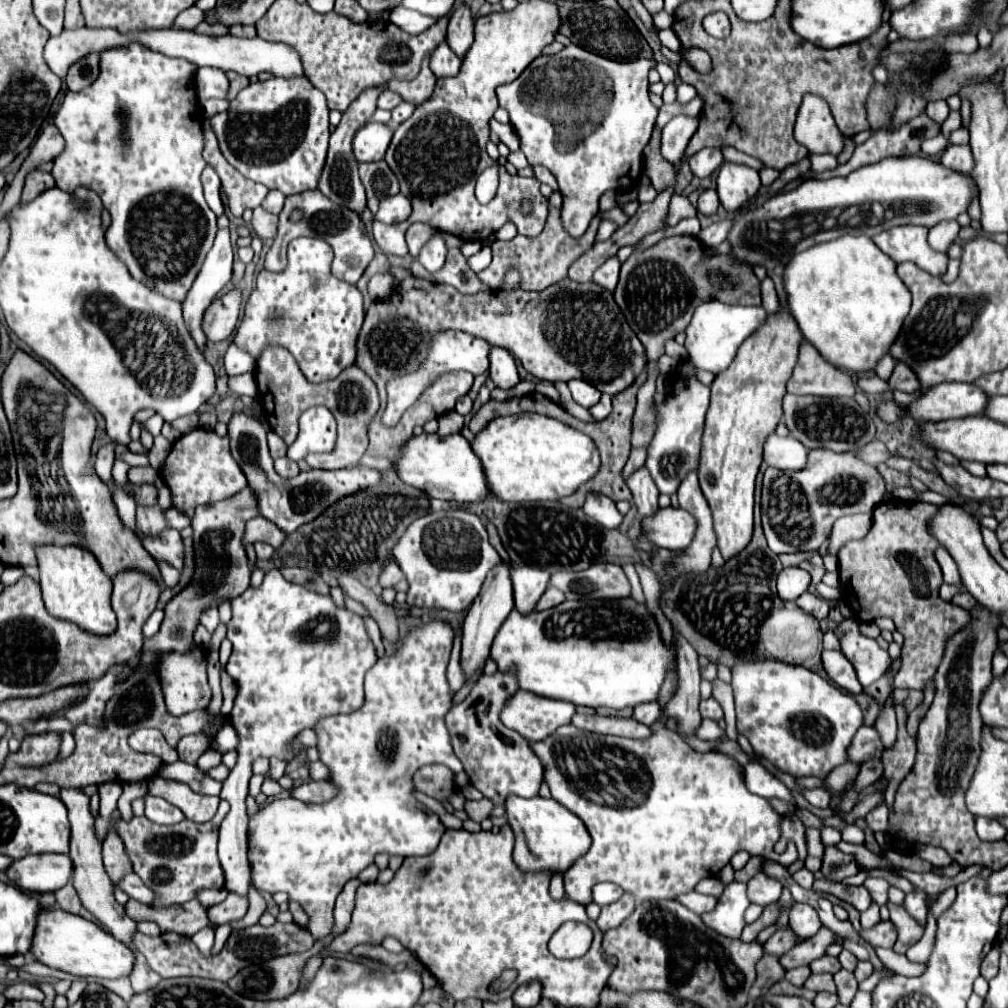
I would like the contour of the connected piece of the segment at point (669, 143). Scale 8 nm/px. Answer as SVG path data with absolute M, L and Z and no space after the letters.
M677 116L661 132L661 154L669 164L681 162L681 154L697 130L697 118Z

